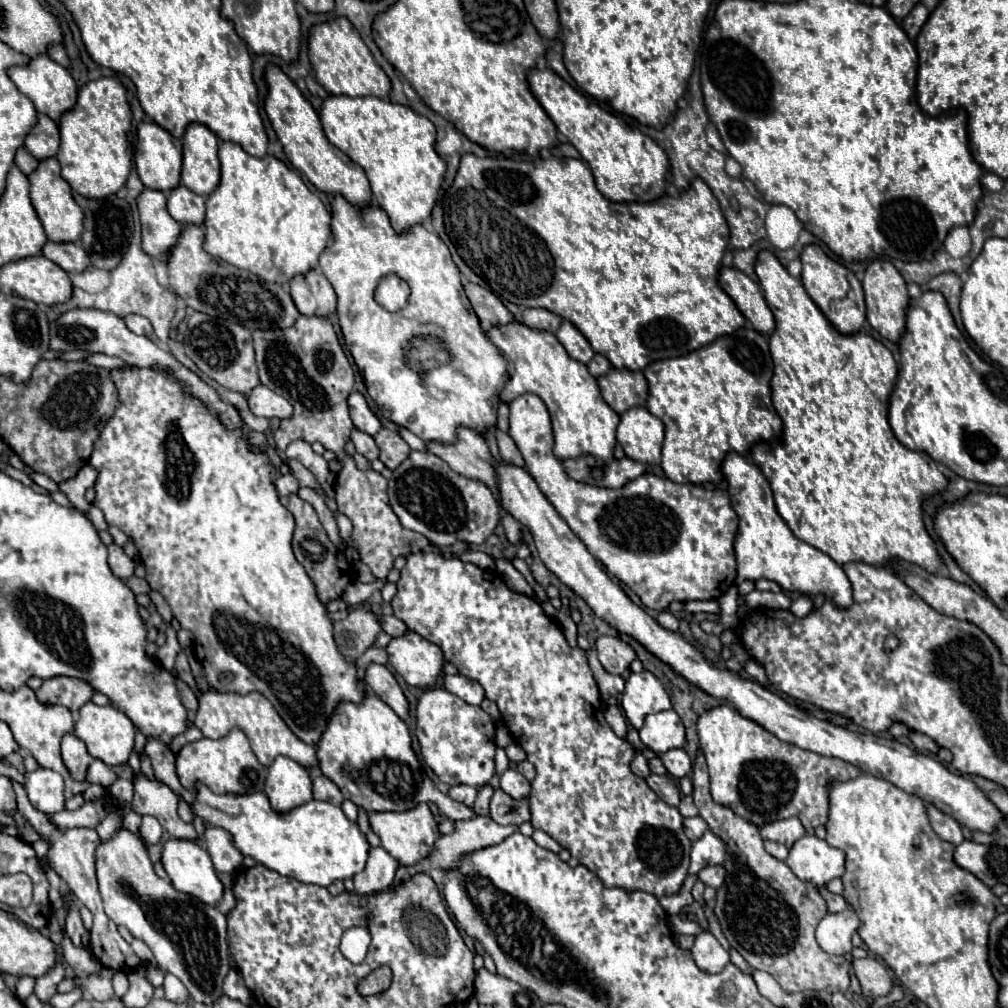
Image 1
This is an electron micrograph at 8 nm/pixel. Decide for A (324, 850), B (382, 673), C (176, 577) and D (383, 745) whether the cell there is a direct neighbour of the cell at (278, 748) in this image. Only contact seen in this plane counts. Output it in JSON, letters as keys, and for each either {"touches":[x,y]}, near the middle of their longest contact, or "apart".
{"A":"apart","B":"apart","C":{"touches":[273,708]},"D":{"touches":[317,758]}}

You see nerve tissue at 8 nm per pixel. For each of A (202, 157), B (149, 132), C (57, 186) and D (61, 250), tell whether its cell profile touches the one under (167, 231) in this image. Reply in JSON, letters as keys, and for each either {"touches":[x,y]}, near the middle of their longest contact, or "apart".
{"A":"apart","B":{"touches":[156,190]},"C":"apart","D":"apart"}

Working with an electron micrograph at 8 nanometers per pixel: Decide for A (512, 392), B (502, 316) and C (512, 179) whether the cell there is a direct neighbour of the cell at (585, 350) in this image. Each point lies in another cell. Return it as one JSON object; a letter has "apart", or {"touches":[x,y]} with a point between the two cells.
{"A":{"touches":[567,351]},"B":"apart","C":{"touches":[581,334]}}

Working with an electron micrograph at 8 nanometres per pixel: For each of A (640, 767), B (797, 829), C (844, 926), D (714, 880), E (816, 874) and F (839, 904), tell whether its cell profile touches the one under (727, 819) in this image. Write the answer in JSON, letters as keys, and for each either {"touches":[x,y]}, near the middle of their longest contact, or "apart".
{"A":"apart","B":{"touches":[760,834]},"C":{"touches":[819,944]},"D":{"touches":[724,876]},"E":{"touches":[800,878]},"F":{"touches":[824,899]}}

